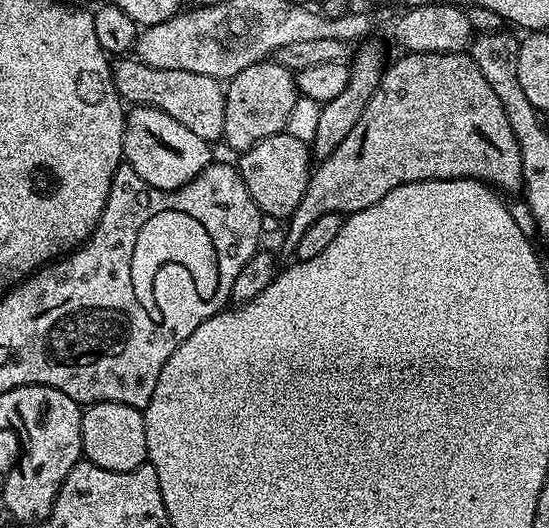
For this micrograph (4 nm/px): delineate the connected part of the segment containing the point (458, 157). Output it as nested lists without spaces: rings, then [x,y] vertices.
[[[410,53],[402,55],[390,70],[381,74],[378,87],[370,96],[361,119],[348,131],[344,143],[321,162],[310,174],[310,186],[300,199],[300,207],[288,218],[290,230],[286,245],[297,250],[304,231],[329,213],[349,215],[367,209],[382,197],[387,197],[400,185],[411,181],[449,181],[451,179],[481,179],[502,189],[522,185],[522,156],[518,140],[508,123],[508,115],[488,79],[474,62],[473,56],[456,53]]]

